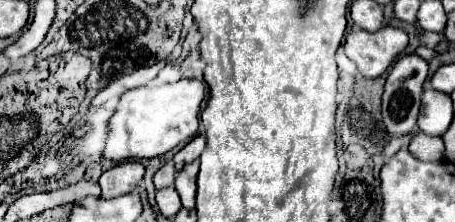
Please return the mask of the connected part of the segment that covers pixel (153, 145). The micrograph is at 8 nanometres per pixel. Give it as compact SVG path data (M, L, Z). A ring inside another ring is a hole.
M180 79L170 85L144 85L126 91L114 115L108 119L108 137L102 157L114 163L126 159L152 159L192 139L198 131L198 115L204 97L204 83L198 79Z

